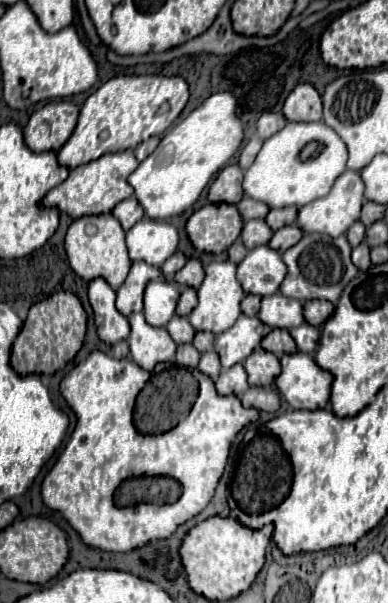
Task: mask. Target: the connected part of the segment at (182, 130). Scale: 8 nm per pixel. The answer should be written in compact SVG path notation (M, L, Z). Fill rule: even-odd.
M232 92L208 96L196 110L164 134L158 148L128 176L148 218L164 220L188 210L210 184L212 176L236 154L244 140L244 126L236 108L238 100ZM158 150L162 150L162 156L158 156Z

